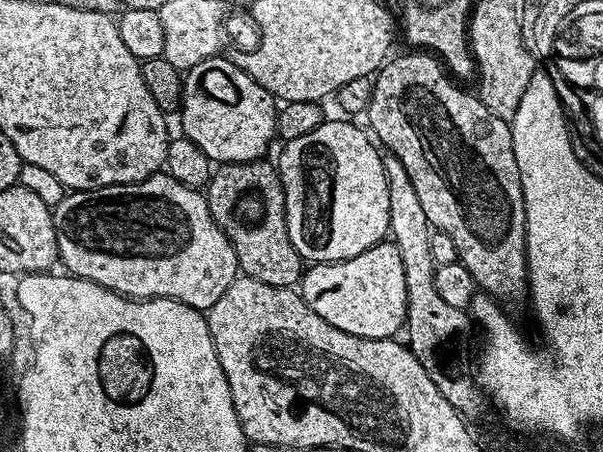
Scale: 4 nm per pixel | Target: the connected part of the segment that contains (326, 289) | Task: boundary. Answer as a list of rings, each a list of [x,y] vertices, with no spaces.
[[[390,241],[375,243],[365,253],[341,263],[308,266],[301,280],[301,294],[317,317],[325,317],[329,325],[357,337],[389,339],[398,336],[407,322],[405,265]]]

